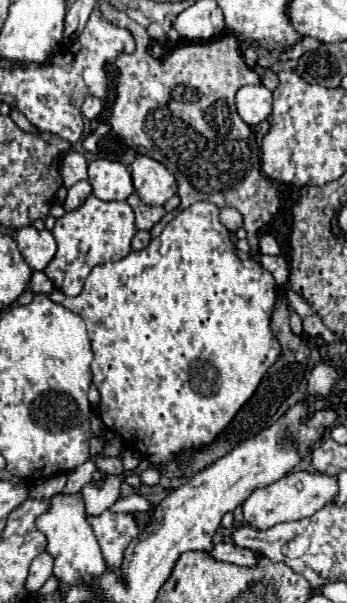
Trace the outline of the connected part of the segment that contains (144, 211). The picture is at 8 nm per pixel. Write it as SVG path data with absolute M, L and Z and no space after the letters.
M136 193L128 197L128 203L130 203L130 207L132 207L134 213L136 213L136 227L138 227L138 229L146 229L146 231L150 231L150 229L152 229L152 227L166 215L164 207L152 207L152 205L146 205L146 203L140 201L140 197L138 197Z

